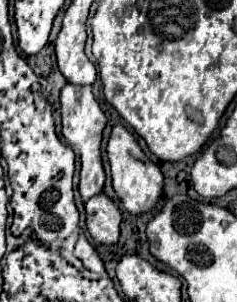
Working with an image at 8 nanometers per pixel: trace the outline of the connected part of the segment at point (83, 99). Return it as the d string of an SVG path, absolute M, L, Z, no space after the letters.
M67 82L67 86L63 86L59 94L59 100L61 100L61 134L67 140L67 144L75 148L75 152L79 152L81 156L79 194L83 200L89 200L91 196L103 190L103 182L105 182L105 170L101 164L101 134L107 124L107 118L99 108L97 100L93 98L91 86L77 86Z

